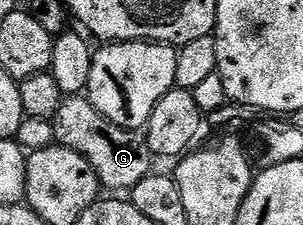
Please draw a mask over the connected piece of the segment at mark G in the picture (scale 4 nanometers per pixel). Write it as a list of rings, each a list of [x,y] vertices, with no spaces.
[[[69,95],[54,117],[56,144],[69,148],[86,158],[100,175],[105,189],[124,188],[130,190],[142,182],[142,178],[153,175],[154,157],[147,139],[139,131],[123,128],[107,120],[91,100],[83,95]]]

